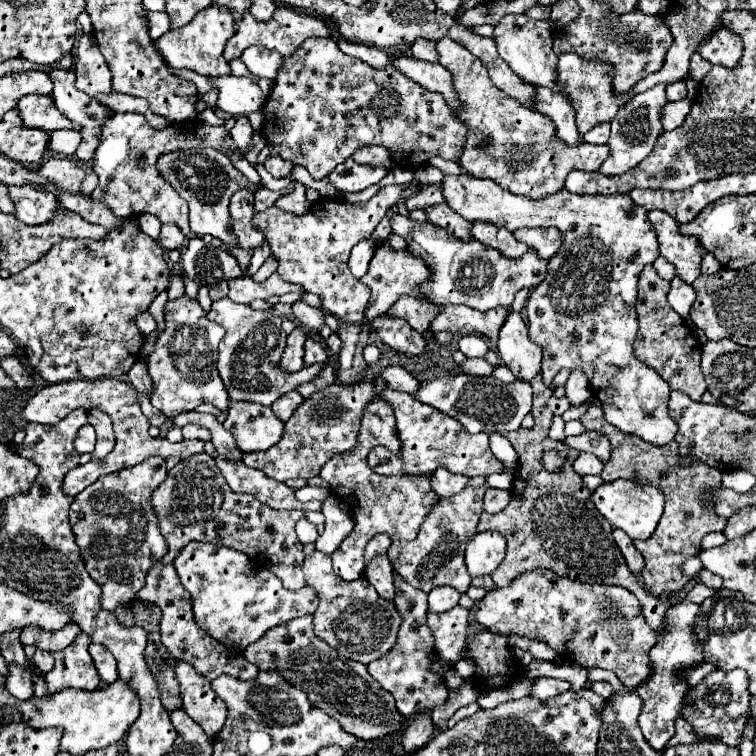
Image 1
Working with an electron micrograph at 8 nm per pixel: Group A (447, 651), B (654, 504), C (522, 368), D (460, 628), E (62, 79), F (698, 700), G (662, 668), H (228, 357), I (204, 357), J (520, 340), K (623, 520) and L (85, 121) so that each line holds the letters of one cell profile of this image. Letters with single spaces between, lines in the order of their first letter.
A D
B K
C J
E L
F
G
H
I

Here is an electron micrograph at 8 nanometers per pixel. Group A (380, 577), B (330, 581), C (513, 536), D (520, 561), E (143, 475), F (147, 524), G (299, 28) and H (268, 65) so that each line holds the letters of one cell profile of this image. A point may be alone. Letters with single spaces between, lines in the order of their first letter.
A
B
C D
E F
G
H

